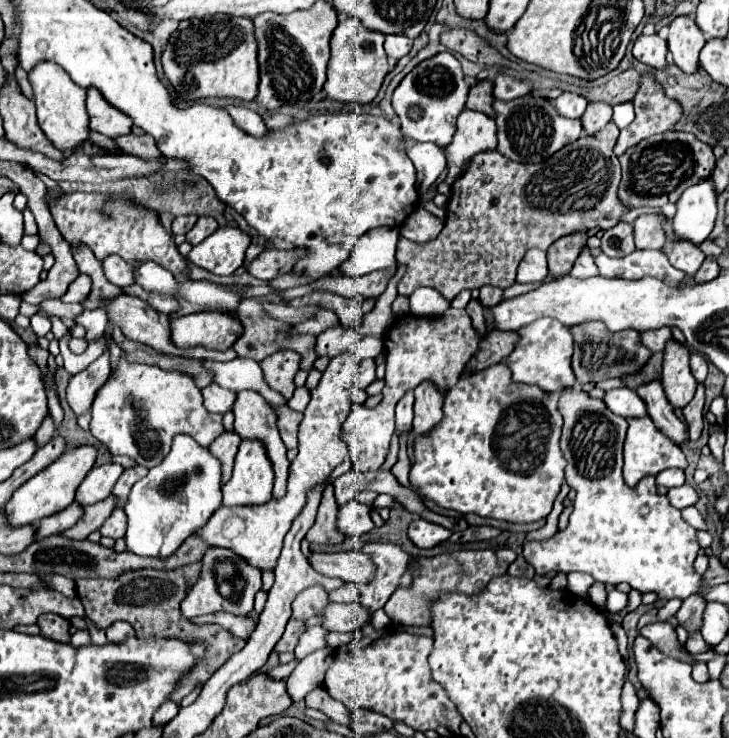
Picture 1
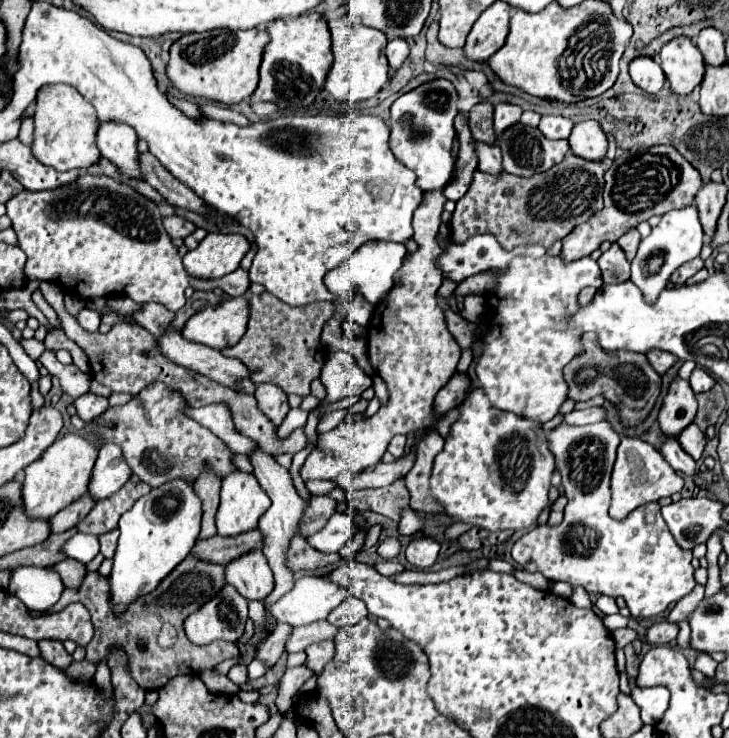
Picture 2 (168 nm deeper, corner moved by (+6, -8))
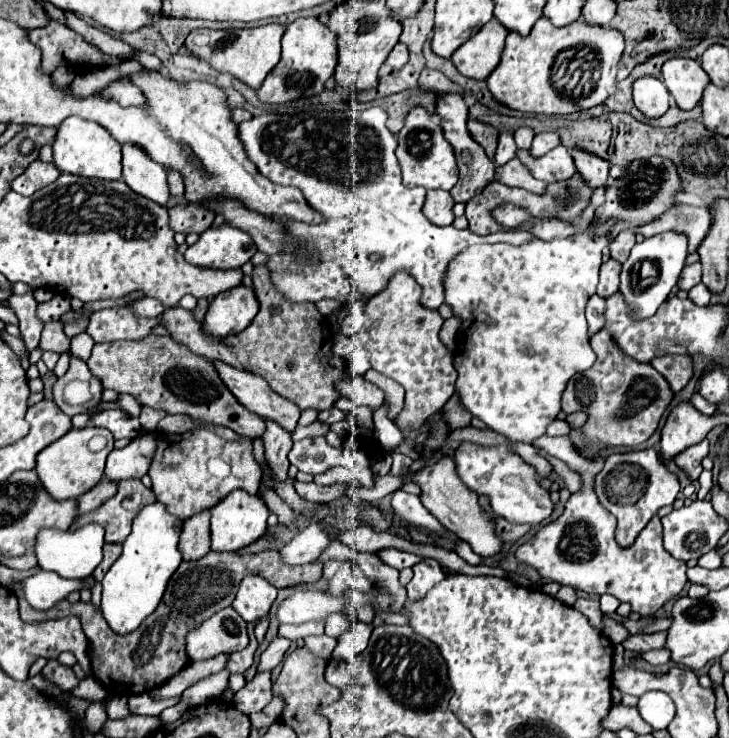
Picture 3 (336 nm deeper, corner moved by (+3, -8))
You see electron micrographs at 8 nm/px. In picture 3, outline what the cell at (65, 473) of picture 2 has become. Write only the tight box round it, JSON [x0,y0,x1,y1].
[37,424,113,500]

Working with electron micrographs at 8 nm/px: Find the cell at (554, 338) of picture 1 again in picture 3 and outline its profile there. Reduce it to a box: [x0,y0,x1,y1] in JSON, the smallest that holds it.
[445,234,607,442]

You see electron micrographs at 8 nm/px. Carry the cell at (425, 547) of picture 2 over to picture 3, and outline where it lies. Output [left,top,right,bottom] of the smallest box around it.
[407,558,445,600]

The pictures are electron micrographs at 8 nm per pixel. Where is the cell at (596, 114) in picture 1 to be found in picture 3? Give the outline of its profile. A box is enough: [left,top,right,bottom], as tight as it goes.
[571,150,609,188]

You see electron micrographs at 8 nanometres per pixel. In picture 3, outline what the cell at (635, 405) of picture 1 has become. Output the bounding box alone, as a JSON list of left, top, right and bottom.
[547,420,571,436]

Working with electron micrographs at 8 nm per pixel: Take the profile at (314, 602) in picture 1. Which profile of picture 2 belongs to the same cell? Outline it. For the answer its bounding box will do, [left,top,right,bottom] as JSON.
[256,622,294,666]

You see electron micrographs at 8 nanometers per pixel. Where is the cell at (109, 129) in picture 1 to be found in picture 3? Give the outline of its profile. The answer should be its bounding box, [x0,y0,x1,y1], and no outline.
[123,144,169,206]

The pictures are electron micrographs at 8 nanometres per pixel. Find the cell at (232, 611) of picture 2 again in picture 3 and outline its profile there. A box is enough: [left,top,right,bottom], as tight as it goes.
[187,606,247,662]

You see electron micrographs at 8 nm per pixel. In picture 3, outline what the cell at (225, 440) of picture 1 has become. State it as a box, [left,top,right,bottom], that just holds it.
[179,510,211,560]

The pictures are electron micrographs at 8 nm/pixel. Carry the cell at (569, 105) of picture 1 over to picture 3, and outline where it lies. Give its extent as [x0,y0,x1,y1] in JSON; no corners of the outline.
[529,132,559,158]

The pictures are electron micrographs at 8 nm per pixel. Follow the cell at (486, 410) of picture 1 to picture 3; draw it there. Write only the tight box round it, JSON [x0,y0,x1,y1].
[455,442,553,524]

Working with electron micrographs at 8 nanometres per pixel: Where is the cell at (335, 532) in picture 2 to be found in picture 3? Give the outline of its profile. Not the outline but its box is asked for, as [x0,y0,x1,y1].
[279,524,331,566]

